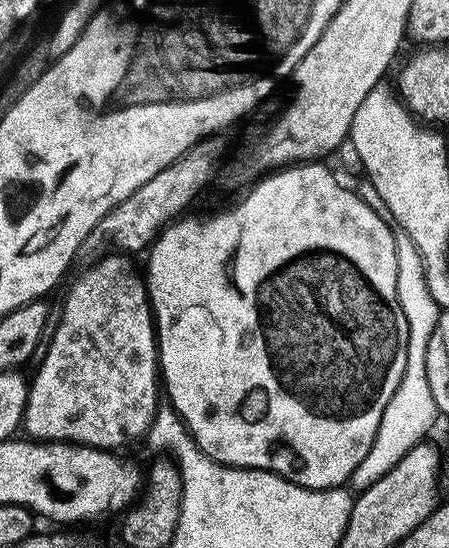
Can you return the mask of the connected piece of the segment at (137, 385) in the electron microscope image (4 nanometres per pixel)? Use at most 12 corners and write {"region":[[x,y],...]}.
{"region":[[84,267],[30,381],[36,442],[119,450],[161,403],[144,277]]}

